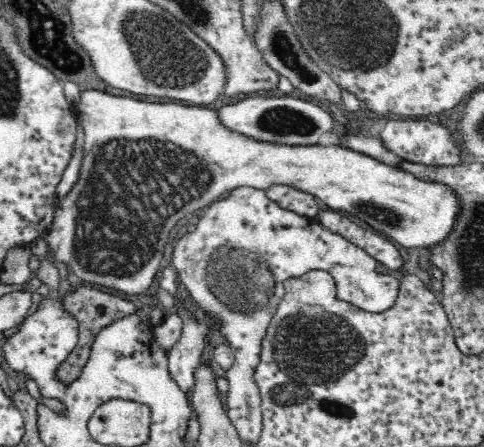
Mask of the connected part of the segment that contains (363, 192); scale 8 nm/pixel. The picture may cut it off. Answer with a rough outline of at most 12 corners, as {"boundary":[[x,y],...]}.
{"boundary":[[86,90],[47,262],[142,294],[176,222],[288,183],[406,249],[460,196],[348,148]]}

